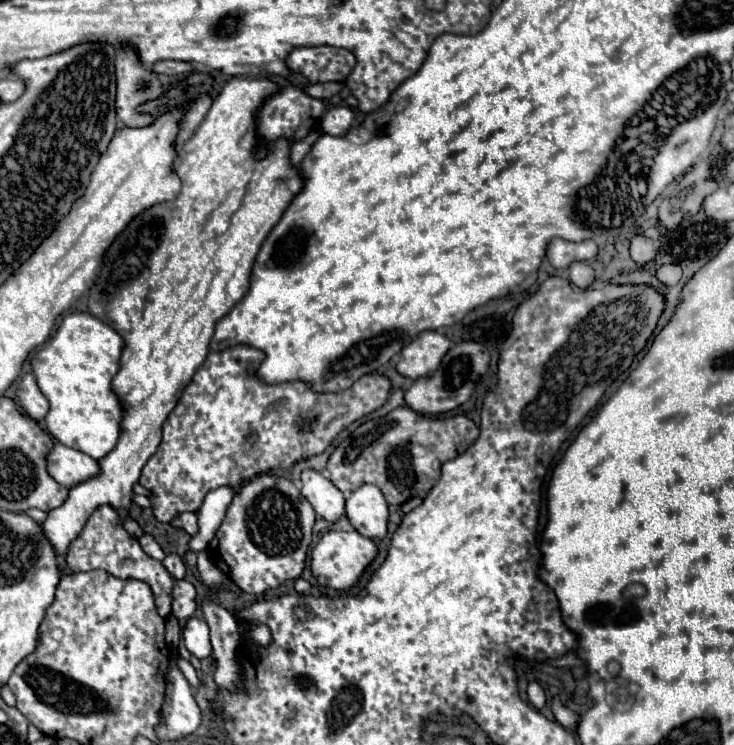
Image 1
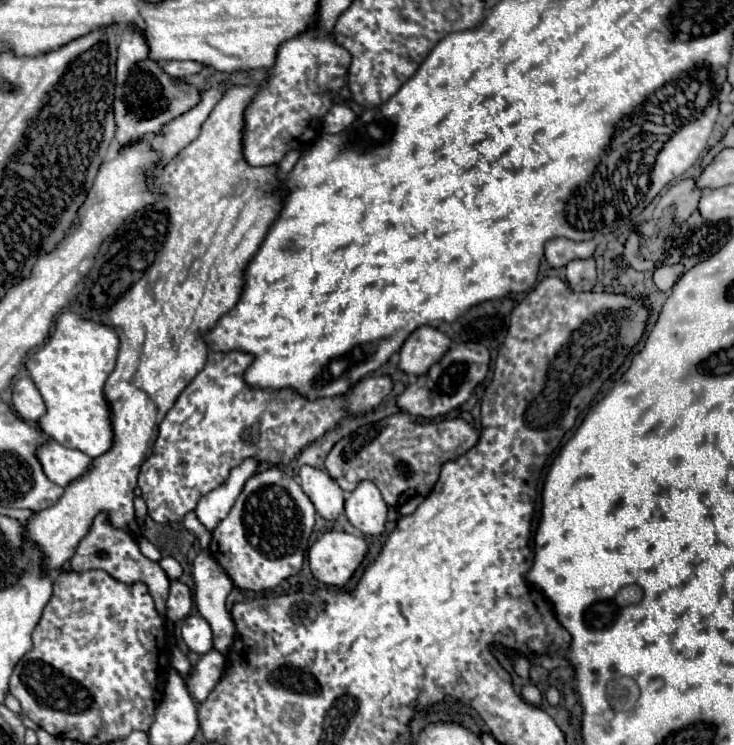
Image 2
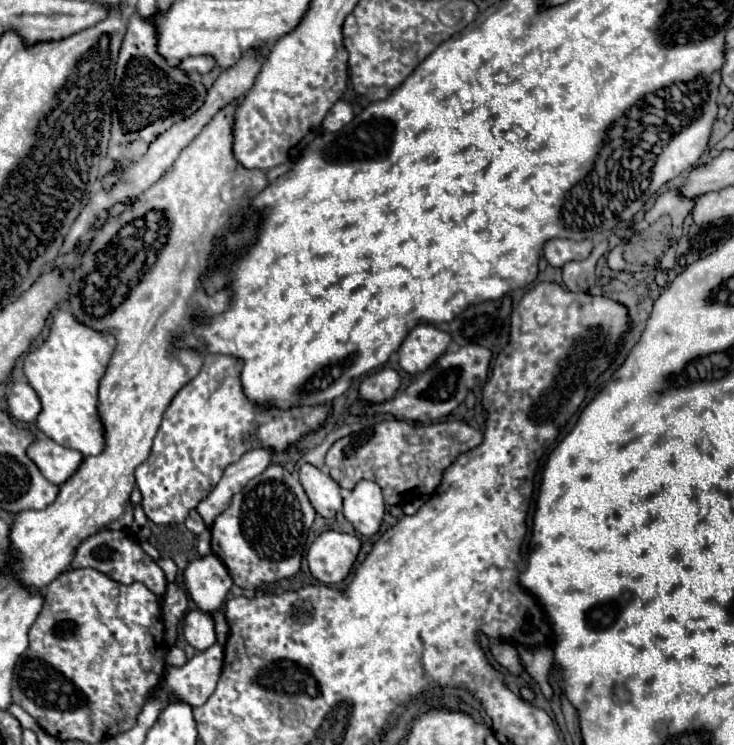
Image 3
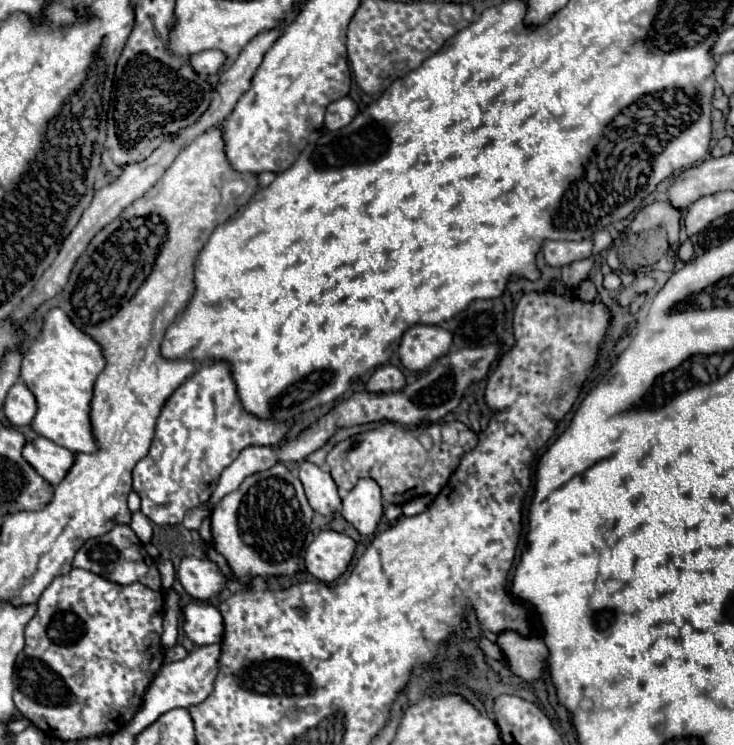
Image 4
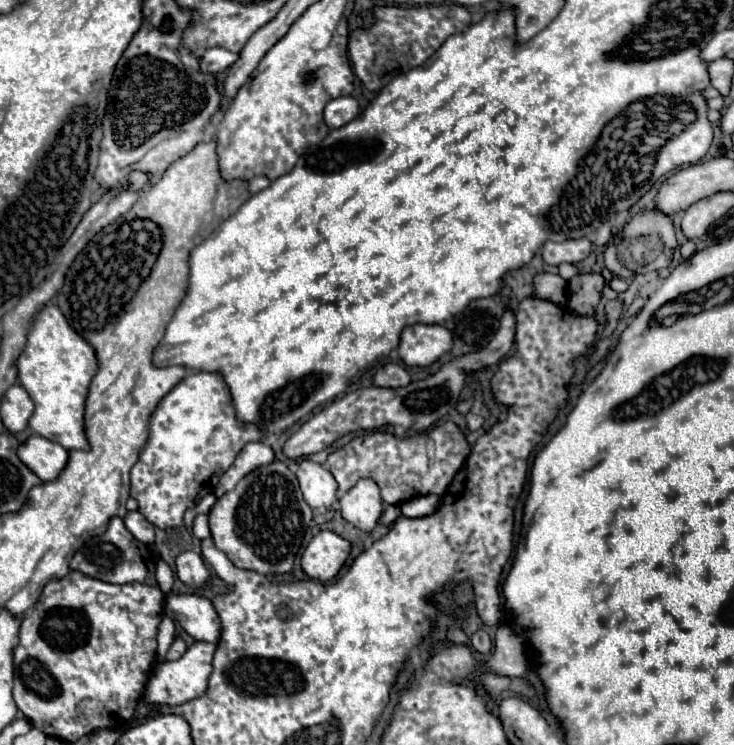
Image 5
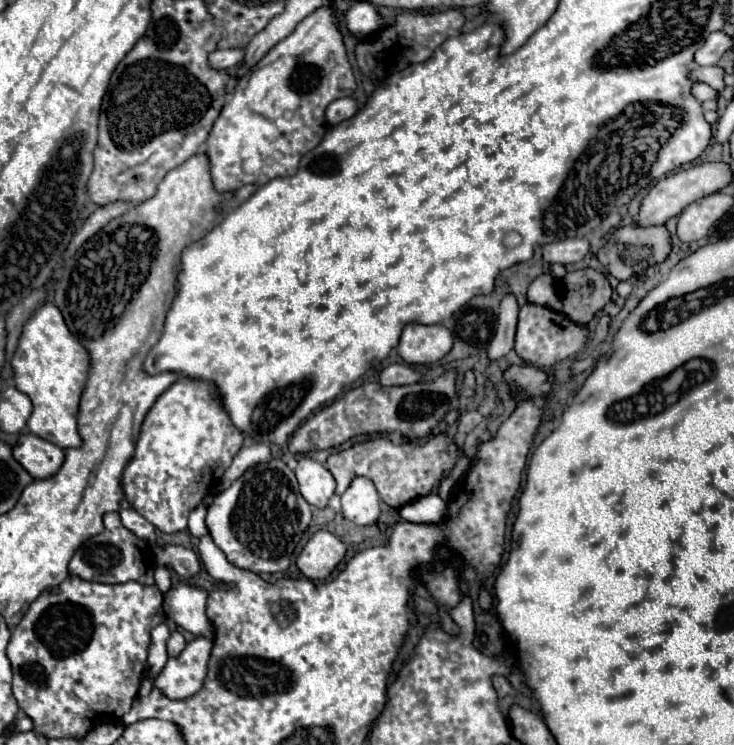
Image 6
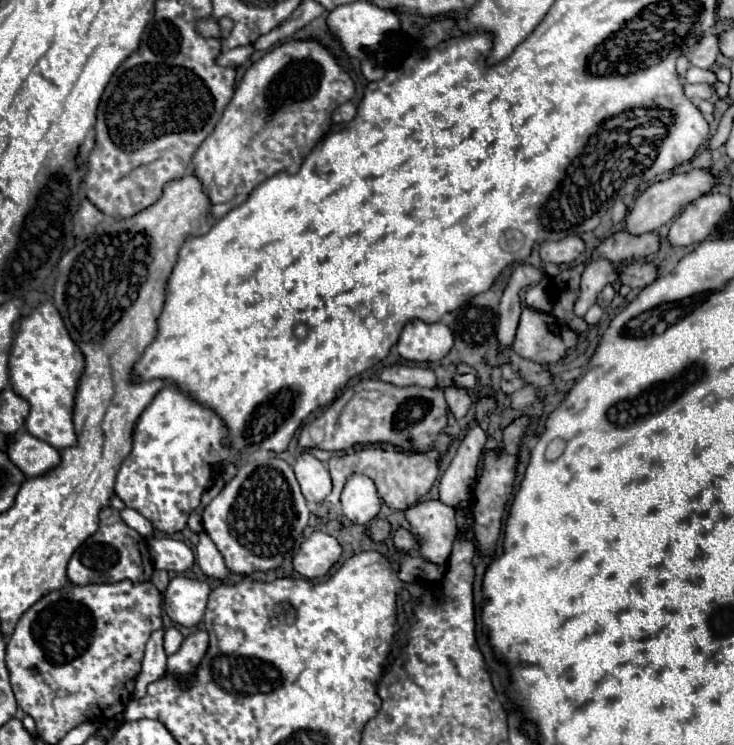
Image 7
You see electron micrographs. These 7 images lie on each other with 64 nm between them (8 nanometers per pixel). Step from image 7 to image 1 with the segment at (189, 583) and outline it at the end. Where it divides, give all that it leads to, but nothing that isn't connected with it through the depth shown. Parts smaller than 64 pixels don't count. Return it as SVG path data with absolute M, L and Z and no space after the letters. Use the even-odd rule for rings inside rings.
M190 618L186 622L186 628L182 632L184 644L194 654L196 658L208 658L212 654L212 644L210 644L210 634L208 634L208 624L200 618Z

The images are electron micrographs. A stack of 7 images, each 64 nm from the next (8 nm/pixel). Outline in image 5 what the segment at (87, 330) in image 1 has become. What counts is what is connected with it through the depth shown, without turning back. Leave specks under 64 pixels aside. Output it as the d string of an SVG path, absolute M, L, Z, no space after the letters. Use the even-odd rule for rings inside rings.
M44 306L34 328L28 332L26 348L18 358L18 380L36 404L30 418L32 432L58 442L66 450L88 450L90 444L84 436L84 400L96 372L96 350L66 322L58 306Z

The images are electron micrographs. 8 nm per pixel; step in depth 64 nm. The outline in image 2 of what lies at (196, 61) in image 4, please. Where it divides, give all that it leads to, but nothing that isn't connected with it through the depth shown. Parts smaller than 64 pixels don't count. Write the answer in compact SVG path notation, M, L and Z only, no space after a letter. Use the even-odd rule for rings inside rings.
M172 61L164 64L164 72L170 76L190 76L202 70L202 64L194 61Z

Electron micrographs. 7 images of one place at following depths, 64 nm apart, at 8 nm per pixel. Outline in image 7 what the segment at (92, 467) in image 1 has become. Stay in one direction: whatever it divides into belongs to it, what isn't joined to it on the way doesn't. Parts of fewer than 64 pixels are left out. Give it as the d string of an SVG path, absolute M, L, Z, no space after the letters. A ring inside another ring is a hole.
M16 432L14 440L8 446L10 460L28 476L44 476L48 468L56 468L60 464L60 452L44 440L28 432Z

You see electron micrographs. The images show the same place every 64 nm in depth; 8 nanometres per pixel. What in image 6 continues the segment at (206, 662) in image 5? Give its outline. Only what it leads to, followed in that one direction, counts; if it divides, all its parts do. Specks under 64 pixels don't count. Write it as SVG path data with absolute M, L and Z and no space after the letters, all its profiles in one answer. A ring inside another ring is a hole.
M194 638L180 656L168 658L166 666L154 676L154 688L170 700L184 700L200 692L208 672L212 642Z

